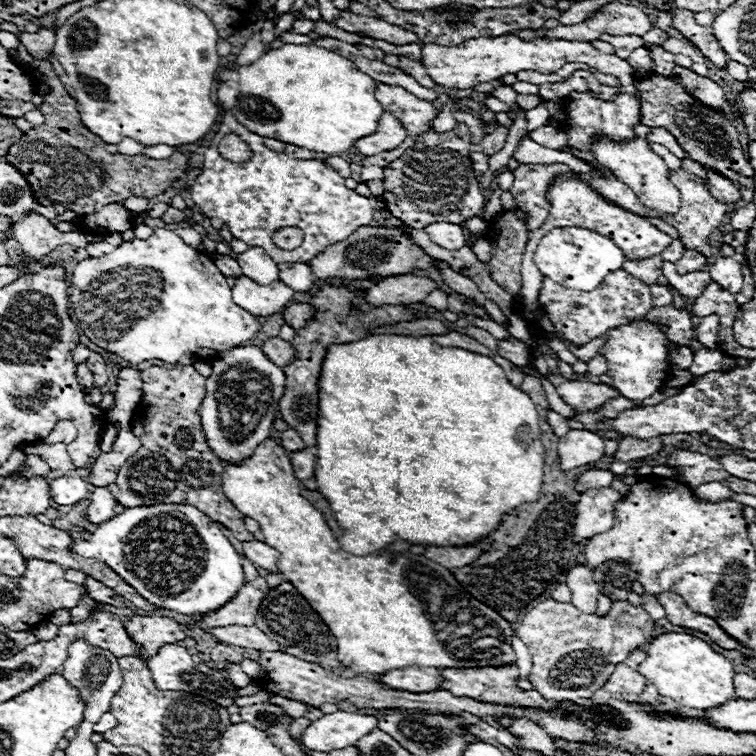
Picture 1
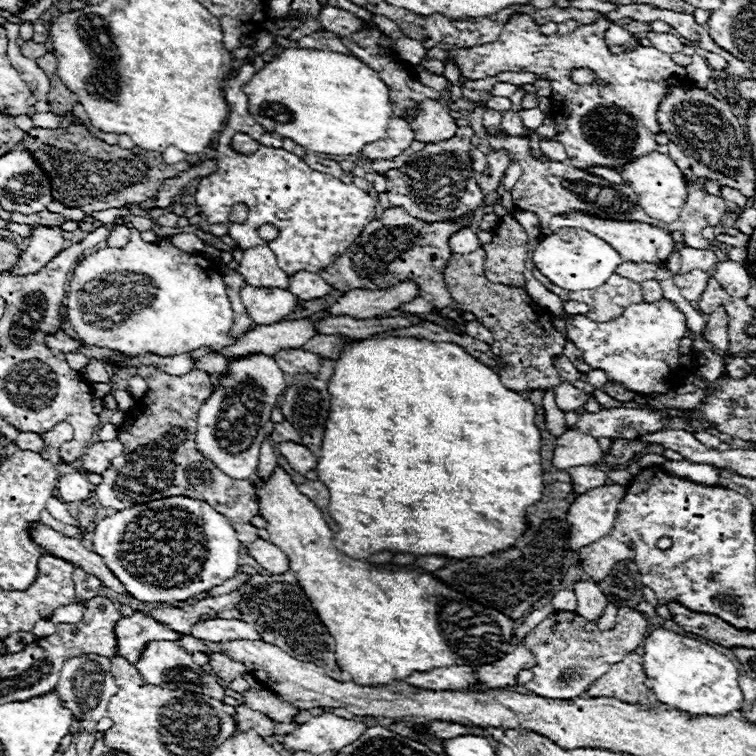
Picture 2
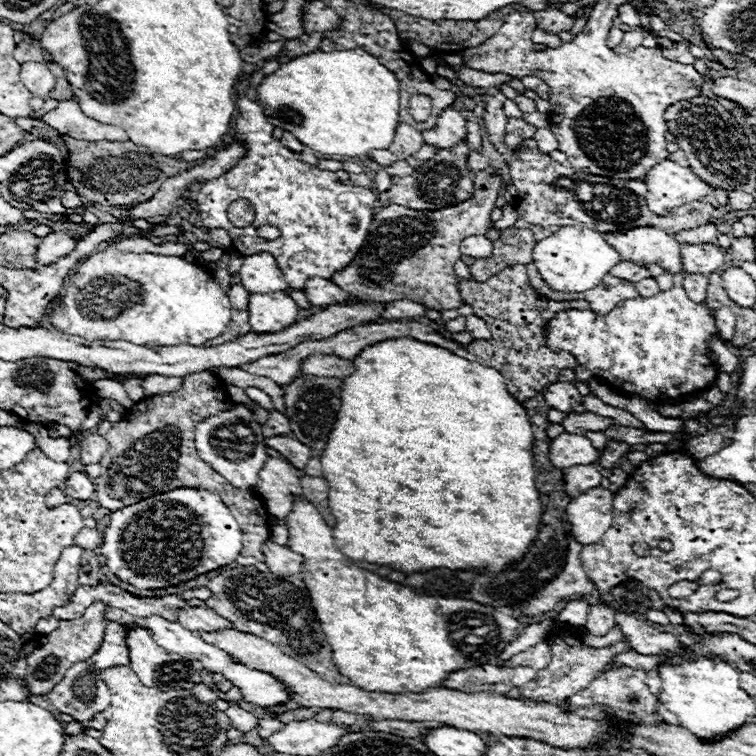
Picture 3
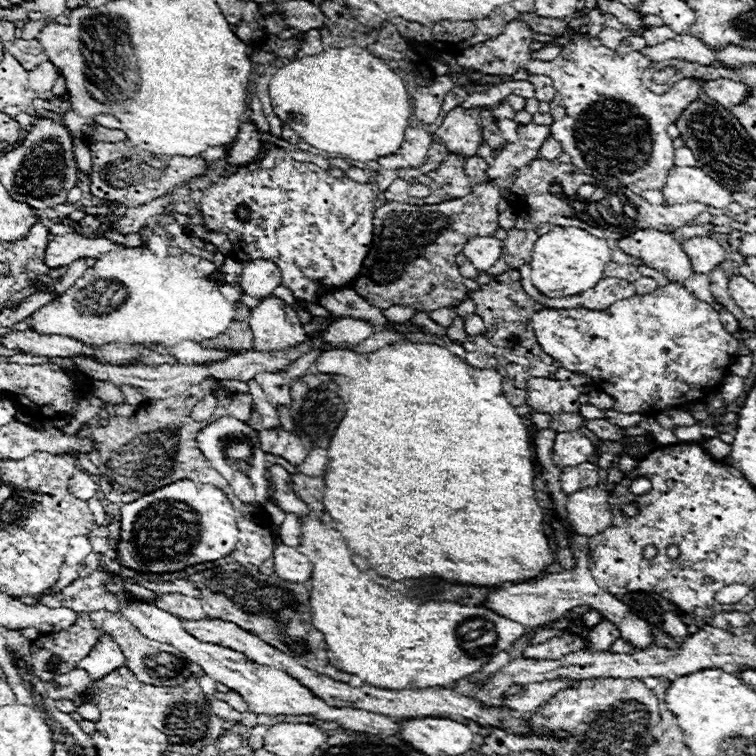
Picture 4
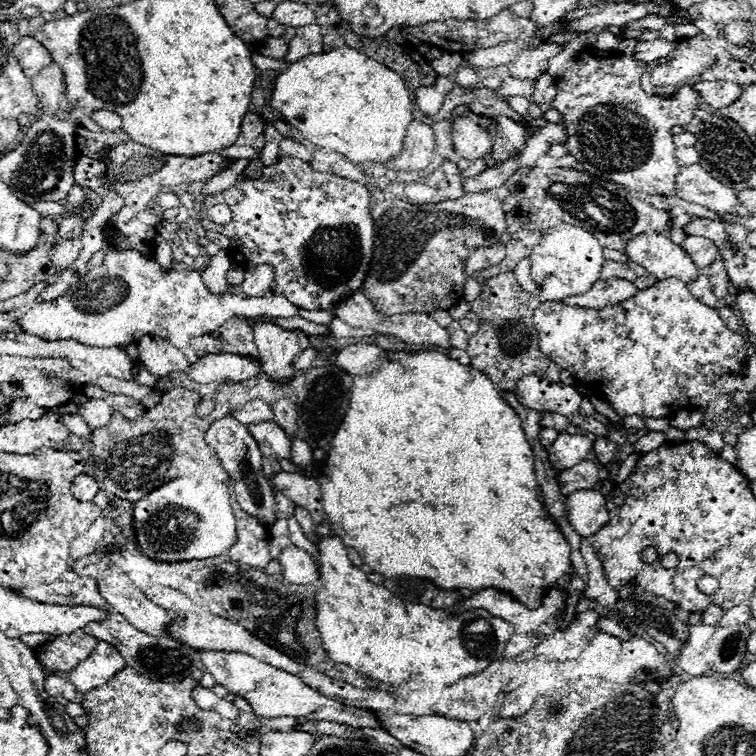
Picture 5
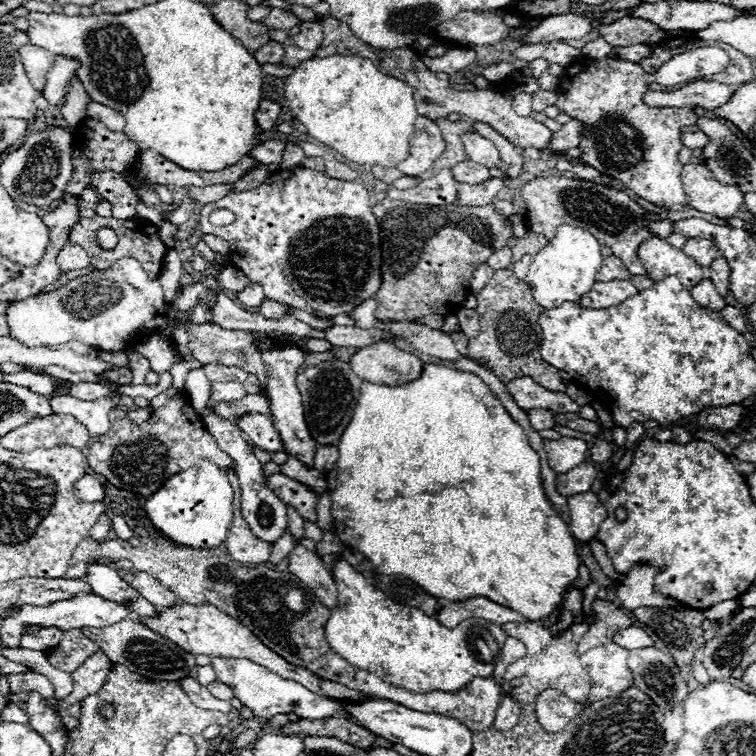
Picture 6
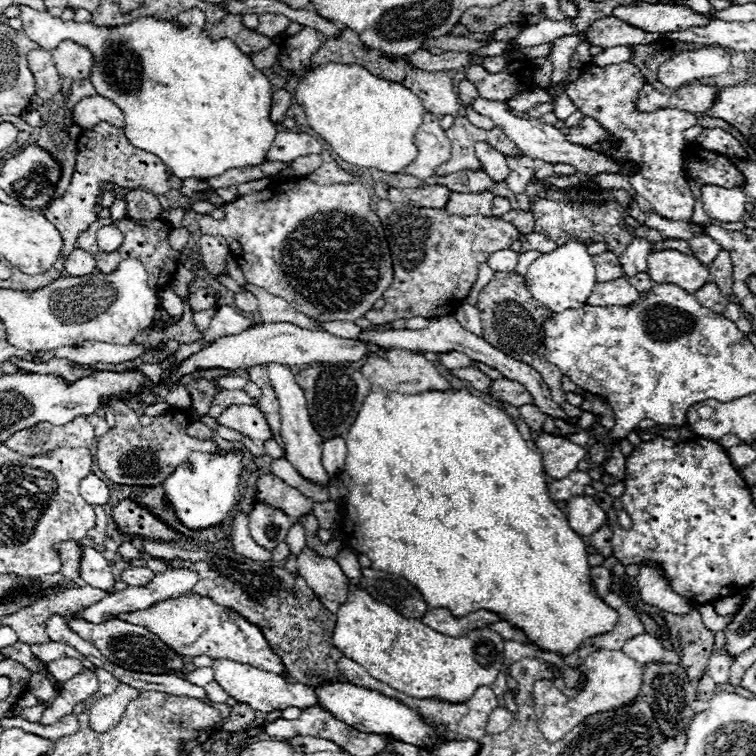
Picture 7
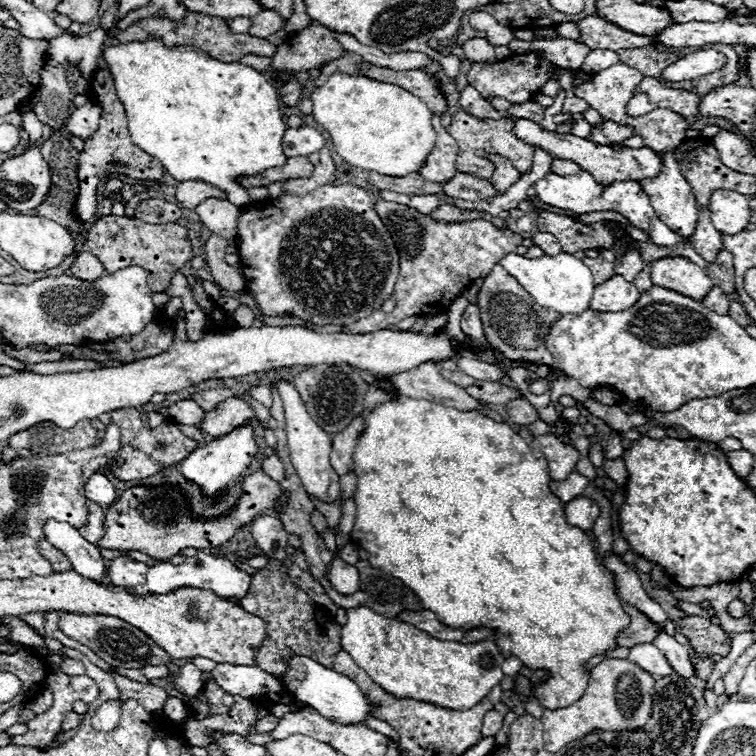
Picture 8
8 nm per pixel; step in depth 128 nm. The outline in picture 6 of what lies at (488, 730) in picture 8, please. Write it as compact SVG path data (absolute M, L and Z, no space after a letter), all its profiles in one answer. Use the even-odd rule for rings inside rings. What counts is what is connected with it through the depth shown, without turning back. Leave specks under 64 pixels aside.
M508 694L502 698L500 706L498 706L498 712L496 712L496 718L494 718L494 728L496 730L508 730L508 728L514 728L514 724L518 722L518 716L520 716L520 704Z

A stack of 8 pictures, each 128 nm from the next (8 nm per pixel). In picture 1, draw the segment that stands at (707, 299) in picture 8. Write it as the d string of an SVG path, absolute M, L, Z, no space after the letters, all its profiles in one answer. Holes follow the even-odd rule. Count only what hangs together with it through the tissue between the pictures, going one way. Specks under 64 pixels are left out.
M664 262L662 274L668 278L670 286L674 286L682 296L688 296L688 298L698 298L712 280L708 272L700 272L700 270L680 276L672 262Z

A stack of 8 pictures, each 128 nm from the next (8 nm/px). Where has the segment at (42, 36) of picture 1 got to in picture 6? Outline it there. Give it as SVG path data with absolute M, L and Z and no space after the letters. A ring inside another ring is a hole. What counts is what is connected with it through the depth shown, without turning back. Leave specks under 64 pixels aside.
M26 44L24 48L20 48L20 58L22 58L26 74L32 80L34 88L42 90L44 82L46 82L46 70L52 68L52 64L54 64L52 52L44 50L40 46L34 46L34 44Z

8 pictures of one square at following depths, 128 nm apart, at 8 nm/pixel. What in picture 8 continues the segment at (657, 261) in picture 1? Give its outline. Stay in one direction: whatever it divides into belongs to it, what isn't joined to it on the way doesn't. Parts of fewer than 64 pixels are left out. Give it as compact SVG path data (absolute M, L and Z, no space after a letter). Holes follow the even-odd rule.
M602 250L598 258L584 258L584 264L592 268L596 284L608 280L608 276L614 276L614 252L612 250Z

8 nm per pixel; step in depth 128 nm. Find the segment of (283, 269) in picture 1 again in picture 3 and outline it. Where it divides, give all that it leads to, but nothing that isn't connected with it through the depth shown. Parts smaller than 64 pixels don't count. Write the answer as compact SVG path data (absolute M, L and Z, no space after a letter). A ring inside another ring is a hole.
M310 278L304 284L304 290L302 292L306 294L308 302L314 304L314 306L332 306L332 304L338 304L338 302L354 300L340 286L332 284L330 280L324 280L324 278Z

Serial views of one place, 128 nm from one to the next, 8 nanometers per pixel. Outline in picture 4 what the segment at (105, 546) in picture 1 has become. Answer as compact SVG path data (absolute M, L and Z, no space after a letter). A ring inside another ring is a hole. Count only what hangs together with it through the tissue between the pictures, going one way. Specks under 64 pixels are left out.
M178 480L120 508L120 540L116 558L122 566L144 574L168 574L192 564L228 556L238 544L238 526L230 500L212 484Z

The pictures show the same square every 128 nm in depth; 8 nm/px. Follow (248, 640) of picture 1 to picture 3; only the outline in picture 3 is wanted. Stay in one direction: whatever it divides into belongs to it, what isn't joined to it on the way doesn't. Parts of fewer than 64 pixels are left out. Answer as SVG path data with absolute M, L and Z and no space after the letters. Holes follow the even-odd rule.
M186 608L178 612L178 622L192 632L218 632L226 628L234 628L230 620L218 616L208 608Z

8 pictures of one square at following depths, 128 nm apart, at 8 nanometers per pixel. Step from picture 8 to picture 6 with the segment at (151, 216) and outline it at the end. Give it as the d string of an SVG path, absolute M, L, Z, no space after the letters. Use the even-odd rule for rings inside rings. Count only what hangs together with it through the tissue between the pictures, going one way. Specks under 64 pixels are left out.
M112 170L94 172L90 174L90 184L102 196L102 200L110 202L114 218L130 218L136 214L138 194L128 188L126 180L120 174Z

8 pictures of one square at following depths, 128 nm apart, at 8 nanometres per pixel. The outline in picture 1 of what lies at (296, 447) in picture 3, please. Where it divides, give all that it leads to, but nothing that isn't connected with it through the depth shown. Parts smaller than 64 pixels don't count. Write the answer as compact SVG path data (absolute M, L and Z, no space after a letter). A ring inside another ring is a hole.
M300 450L300 452L290 454L290 462L294 466L294 474L298 480L304 482L314 476L314 460L316 460L316 456L310 454L308 450Z

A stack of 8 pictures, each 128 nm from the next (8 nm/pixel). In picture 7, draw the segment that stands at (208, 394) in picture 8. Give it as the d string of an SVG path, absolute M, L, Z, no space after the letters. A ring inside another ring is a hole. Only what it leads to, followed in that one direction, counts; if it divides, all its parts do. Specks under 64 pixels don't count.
M220 390L212 408L210 408L210 416L218 418L226 408L230 408L232 404L248 404L248 406L256 406L258 402L254 398L250 398L244 390Z

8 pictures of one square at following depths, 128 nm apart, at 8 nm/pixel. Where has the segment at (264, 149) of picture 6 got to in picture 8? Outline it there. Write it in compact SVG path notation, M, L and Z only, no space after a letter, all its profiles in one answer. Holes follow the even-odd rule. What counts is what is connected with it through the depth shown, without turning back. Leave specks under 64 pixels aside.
M310 126L288 128L288 132L284 132L282 152L288 158L292 158L292 156L308 156L312 152L318 152L324 144L326 144L326 140L316 128L310 128Z

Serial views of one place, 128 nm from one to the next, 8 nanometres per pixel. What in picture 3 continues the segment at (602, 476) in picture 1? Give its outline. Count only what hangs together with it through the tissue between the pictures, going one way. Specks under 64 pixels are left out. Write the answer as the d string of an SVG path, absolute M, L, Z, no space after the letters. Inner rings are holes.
M594 464L588 466L572 466L568 470L564 470L564 484L566 484L566 494L572 496L580 496L584 494L588 488L600 486L602 474L598 472L598 468Z

